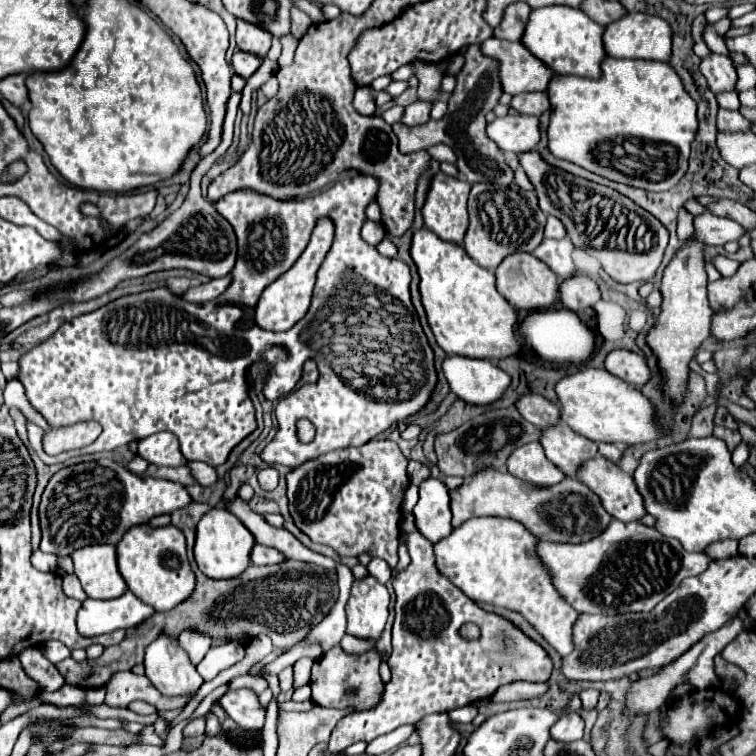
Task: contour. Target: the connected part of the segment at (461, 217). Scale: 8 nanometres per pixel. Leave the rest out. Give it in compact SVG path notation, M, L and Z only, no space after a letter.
M438 172L422 208L424 226L442 240L462 244L464 230L468 228L466 202L470 188L472 186L468 182Z

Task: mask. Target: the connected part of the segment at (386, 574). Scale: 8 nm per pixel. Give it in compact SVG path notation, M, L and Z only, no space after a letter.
M372 558L366 568L368 568L368 572L370 572L372 576L376 576L378 582L382 582L382 584L386 584L386 582L390 580L390 576L392 576L392 568L390 568L384 560L380 560L380 558Z

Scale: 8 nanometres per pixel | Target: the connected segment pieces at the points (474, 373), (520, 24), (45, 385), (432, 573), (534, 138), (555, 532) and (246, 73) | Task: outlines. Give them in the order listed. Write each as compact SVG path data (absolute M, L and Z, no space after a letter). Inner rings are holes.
M448 356L442 368L452 392L468 404L492 404L512 384L512 378L492 360Z
M526 2L510 4L504 10L502 24L494 28L494 36L510 42L520 42L524 36L524 26L528 24L528 18L530 18L530 8L526 6Z
M356 174L352 178L344 178L340 182L336 182L332 188L316 194L316 196L308 196L308 198L290 198L290 200L274 200L274 198L268 198L266 194L260 194L256 190L234 190L232 194L226 194L224 198L220 198L220 202L216 202L216 210L232 224L234 232L236 232L236 238L238 238L238 258L236 258L236 266L232 268L232 282L228 286L228 290L224 290L224 294L220 294L220 298L214 298L206 304L192 304L192 302L184 302L180 300L176 294L172 294L168 288L154 288L154 290L146 290L146 292L138 292L138 294L130 294L130 296L122 296L94 312L88 312L88 314L82 314L70 322L66 322L64 326L60 326L46 342L38 344L36 348L32 348L30 352L26 352L22 358L20 358L20 376L18 380L24 384L26 388L26 396L30 400L30 404L48 420L48 424L52 428L66 428L66 426L72 426L72 424L78 424L78 422L88 422L88 420L94 420L102 426L102 434L96 438L96 442L92 442L90 446L86 448L80 448L80 450L72 450L72 452L64 452L60 456L48 456L42 448L42 438L44 438L44 430L34 426L34 424L28 424L28 440L32 444L32 448L38 452L38 456L42 458L42 462L46 464L60 464L64 462L66 458L72 458L72 456L80 456L80 454L92 454L92 452L102 452L102 450L114 450L118 446L126 446L128 442L132 440L142 440L146 438L148 434L154 434L154 432L162 432L162 430L168 430L172 432L178 442L180 442L180 452L186 460L200 460L200 462L206 462L210 466L220 466L226 462L230 450L242 440L246 438L248 434L251 434L257 427L254 404L250 400L250 394L248 394L248 370L254 362L258 360L266 360L268 366L274 368L274 374L268 376L268 382L266 382L266 388L264 388L264 394L266 398L271 401L276 401L279 398L286 396L292 392L294 384L298 382L300 374L302 374L303 364L310 358L318 364L318 370L320 370L320 378L314 382L314 384L304 384L302 388L294 390L290 396L282 398L276 406L276 416L278 416L278 426L280 426L280 432L276 432L274 440L262 450L262 460L272 466L272 464L288 464L288 468L298 468L302 462L308 462L312 458L318 458L330 450L336 450L336 448L348 448L348 446L362 446L366 442L370 442L372 438L376 438L378 434L382 434L384 430L392 428L396 422L402 422L402 420L408 420L410 416L416 416L418 412L422 412L426 408L426 404L430 402L432 398L432 392L436 388L436 382L438 382L438 374L436 374L436 368L434 368L434 352L426 340L426 334L420 326L420 320L418 320L418 314L412 306L412 300L410 300L410 282L412 282L412 276L410 276L410 268L406 262L402 262L400 258L384 258L378 254L378 250L374 246L370 246L368 242L364 242L360 238L360 226L366 222L366 206L370 202L376 200L376 194L378 194L378 180L372 178L370 174ZM320 216L326 216L326 218L332 218L334 226L336 226L336 236L334 236L334 244L330 248L330 252L326 254L322 266L320 266L320 272L318 272L318 280L316 280L316 288L314 288L314 296L312 296L312 306L310 306L310 312L306 312L306 316L294 324L290 330L286 332L268 332L268 330L262 330L260 326L248 322L248 316L254 314L254 306L256 302L260 300L262 292L276 280L280 278L286 270L292 268L292 262L298 260L298 254L304 252L308 240L310 240L310 230L314 228L316 220ZM348 282L356 282L356 284L372 284L376 286L378 290L366 290L366 294L362 294L362 290L338 290L342 286L346 286ZM348 372L348 382L344 382L342 374ZM388 374L394 374L394 376L400 376L400 400L388 400ZM366 378L368 378L368 386L372 390L372 396L376 398L376 402L372 402L372 398L368 398L368 394L362 394L358 388L352 390L354 386L364 386L366 384ZM300 418L306 418L314 424L316 428L316 436L312 442L300 442L298 438L298 432L296 432L296 422Z
M410 532L406 534L406 544L412 562L404 572L394 576L396 620L392 654L388 658L392 680L386 684L380 706L340 718L328 742L328 750L334 754L360 740L372 742L402 724L416 724L428 714L490 698L502 684L514 680L546 682L550 678L552 662L544 648L526 638L508 620L482 610L442 576L434 562L434 544L428 538L420 532ZM464 622L476 622L482 628L480 640L468 642L460 638L458 628Z
M506 114L488 124L488 136L500 150L506 152L528 152L540 142L540 118L532 114Z
M484 470L474 474L472 480L462 484L458 490L450 490L450 498L454 528L472 516L500 516L522 522L534 536L548 542L588 542L600 536L612 520L600 498L586 484L570 478L564 478L556 486L540 488L518 480L508 472Z
M236 50L232 56L232 66L236 74L240 74L242 78L250 78L260 68L260 64L262 64L262 58L256 58L256 54L244 54Z

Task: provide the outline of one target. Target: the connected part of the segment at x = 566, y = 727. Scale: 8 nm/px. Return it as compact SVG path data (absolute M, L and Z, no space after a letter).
M576 712L574 714L564 714L550 728L550 734L556 742L576 742L584 736L584 720Z

